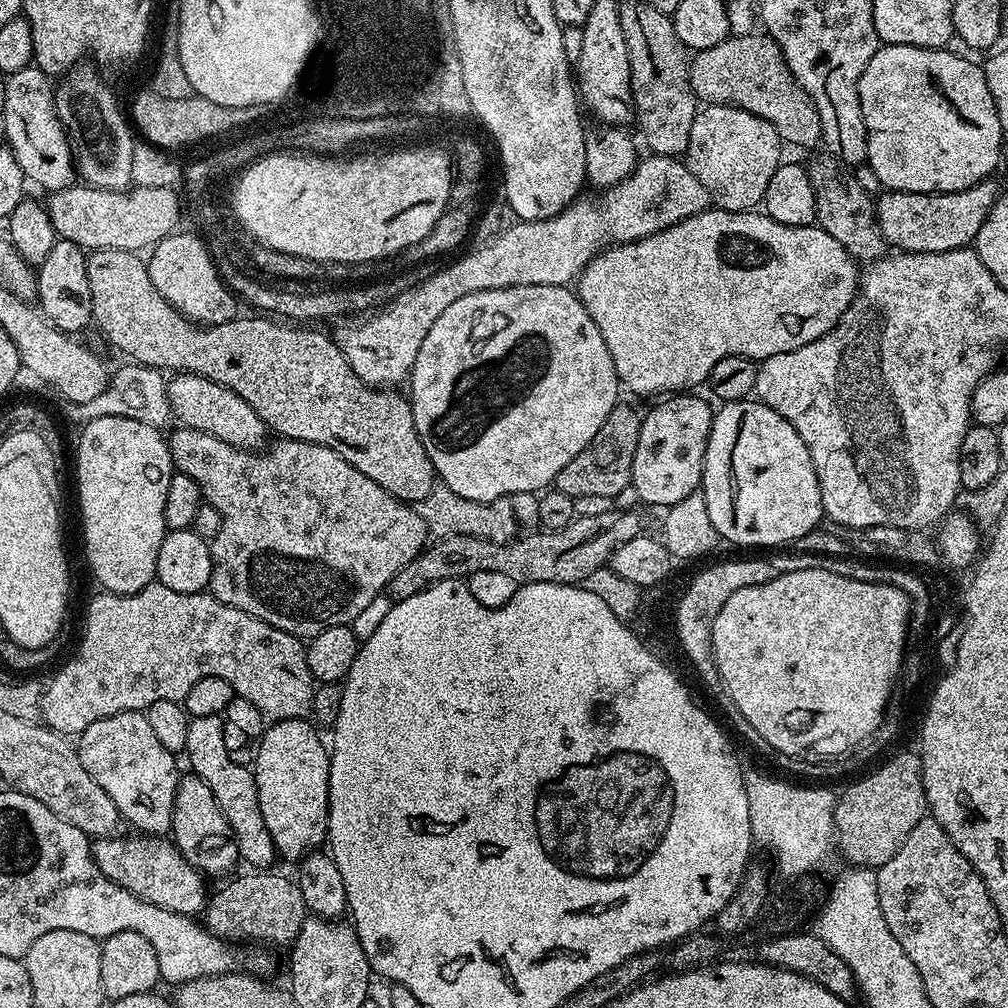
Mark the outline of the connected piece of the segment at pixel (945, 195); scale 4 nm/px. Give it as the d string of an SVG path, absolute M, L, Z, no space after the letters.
M989 178L957 192L885 191L875 201L880 232L893 249L901 252L945 252L969 247L996 201L998 187L994 181Z

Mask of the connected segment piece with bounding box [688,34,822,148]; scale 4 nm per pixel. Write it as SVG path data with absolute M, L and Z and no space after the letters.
M729 34L718 46L701 48L691 57L688 77L697 101L705 105L729 104L746 110L774 126L785 145L812 148L821 143L818 110L790 74L782 50L767 34L736 36Z

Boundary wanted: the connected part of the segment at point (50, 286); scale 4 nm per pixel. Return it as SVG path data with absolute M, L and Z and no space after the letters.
M57 238L50 246L50 254L36 268L36 294L38 307L44 317L58 330L69 334L80 334L87 324L93 323L88 256L85 249L74 242Z

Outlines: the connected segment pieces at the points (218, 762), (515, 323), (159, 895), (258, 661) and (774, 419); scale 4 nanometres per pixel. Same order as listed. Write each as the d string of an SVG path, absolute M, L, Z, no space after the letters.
M194 716L190 719L190 731L186 734L184 752L188 756L191 771L214 794L214 802L222 810L226 822L232 831L236 849L243 863L253 864L256 870L269 867L272 859L277 859L278 853L274 846L274 838L270 838L270 830L266 830L266 822L262 819L262 806L258 806L258 786L252 777L253 769L239 764L228 753L228 740L224 737L226 725L223 716Z
M510 286L494 290L478 290L474 294L466 294L466 298L458 298L458 302L446 306L438 322L430 326L430 334L422 342L422 350L418 350L418 358L414 358L410 377L410 403L414 414L414 426L418 430L418 438L422 446L426 446L426 454L436 468L439 483L443 487L454 490L462 498L470 498L474 502L490 502L503 496L530 492L539 493L553 483L562 470L568 465L598 434L602 422L606 422L606 414L614 410L621 399L622 385L614 370L614 358L610 358L610 350L606 350L606 342L602 342L602 334L598 334L598 326L594 326L594 318L586 310L579 295L571 287L558 286Z
M140 834L124 835L105 836L97 839L92 845L94 862L98 866L98 870L102 870L102 874L106 874L106 878L110 878L110 882L122 886L122 890L130 890L130 894L134 894L154 906L174 910L183 916L195 917L197 914L203 913L204 909L208 907L210 899L210 888L204 885L206 877L193 864L186 862L186 858L177 850L171 839L145 838Z
M153 582L134 594L114 594L103 590L97 591L97 593L84 612L84 633L80 636L80 645L77 646L76 653L57 670L56 677L49 684L47 682L43 689L39 719L44 727L51 728L52 731L60 733L65 738L76 738L86 730L86 726L90 726L102 718L110 718L119 712L144 712L150 706L154 706L154 702L163 700L183 702L186 694L190 694L190 686L194 686L194 682L207 676L222 678L226 682L230 682L233 693L246 698L246 702L254 702L254 706L258 706L260 713L269 721L299 720L311 713L312 699L318 688L310 674L310 666L306 666L306 644L301 637L291 636L286 630L278 630L242 610L234 610L234 606L226 606L222 602L218 602L218 598L214 598L211 591L208 590L194 594L178 594L178 590L170 590L167 586Z
M755 398L747 400L729 400L721 403L715 409L712 418L712 429L710 438L706 446L706 458L704 459L704 479L702 481L702 491L706 498L706 510L710 510L710 522L714 522L714 530L725 541L729 540L732 544L749 544L752 548L768 548L771 544L791 545L802 534L817 531L819 520L824 516L824 507L822 506L822 490L818 486L818 474L814 470L814 462L810 458L810 450L806 450L806 442L798 438L798 430L778 414L778 410L770 410L770 406L761 404Z

